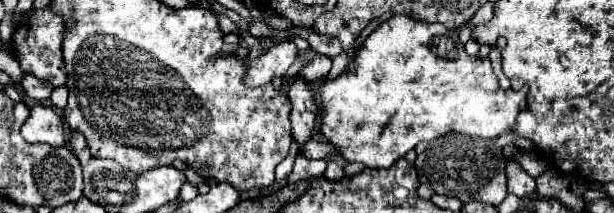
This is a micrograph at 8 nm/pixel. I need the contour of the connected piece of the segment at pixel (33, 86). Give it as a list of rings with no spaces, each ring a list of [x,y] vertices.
[[[25,74],[23,78],[23,90],[25,90],[25,96],[29,100],[37,100],[37,102],[45,102],[51,98],[51,92],[53,92],[53,84],[49,82],[41,82],[41,80],[35,80],[35,76],[31,74]]]

